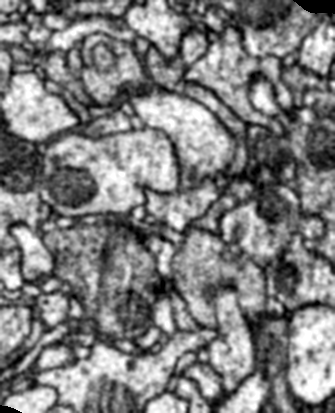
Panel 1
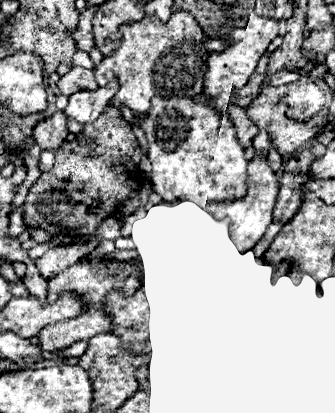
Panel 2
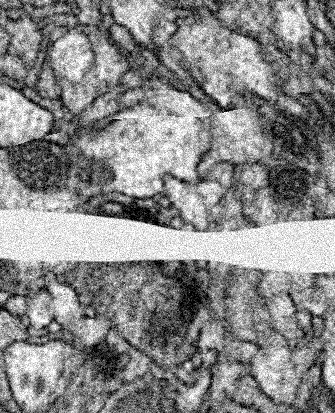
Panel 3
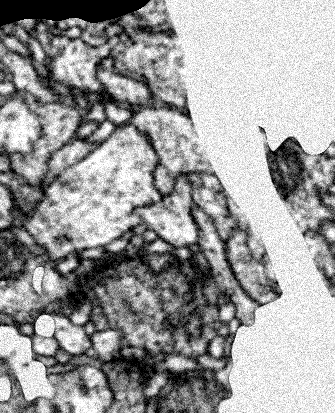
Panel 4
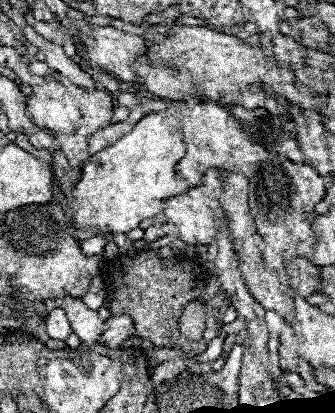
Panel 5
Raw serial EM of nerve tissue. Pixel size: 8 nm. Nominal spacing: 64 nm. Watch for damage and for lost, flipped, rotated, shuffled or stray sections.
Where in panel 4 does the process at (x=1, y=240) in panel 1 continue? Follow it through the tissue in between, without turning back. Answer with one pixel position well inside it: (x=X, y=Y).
(x=0, y=273)

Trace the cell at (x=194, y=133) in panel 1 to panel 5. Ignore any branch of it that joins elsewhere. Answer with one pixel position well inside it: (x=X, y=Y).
(x=214, y=137)

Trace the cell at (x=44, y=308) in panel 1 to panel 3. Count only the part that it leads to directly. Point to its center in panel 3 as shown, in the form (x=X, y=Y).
(x=93, y=332)

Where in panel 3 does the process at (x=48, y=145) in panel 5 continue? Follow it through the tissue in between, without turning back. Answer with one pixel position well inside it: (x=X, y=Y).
(x=47, y=85)

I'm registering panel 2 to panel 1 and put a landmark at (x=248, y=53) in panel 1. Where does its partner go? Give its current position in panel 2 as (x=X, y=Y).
(x=334, y=244)

